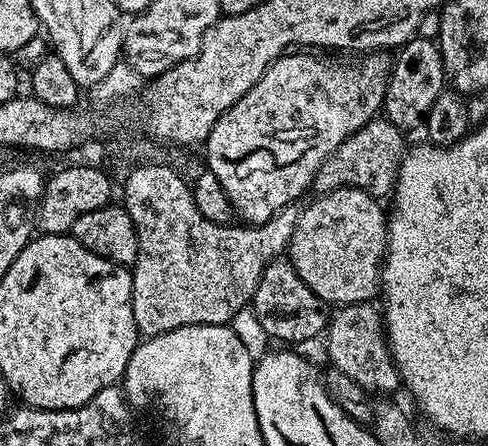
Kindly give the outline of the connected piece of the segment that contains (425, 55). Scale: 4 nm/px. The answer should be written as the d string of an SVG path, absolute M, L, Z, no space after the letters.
M411 38L397 49L396 55L390 66L390 81L386 83L385 119L403 130L421 129L426 123L428 110L432 110L432 102L436 102L448 84L442 51L435 41Z

